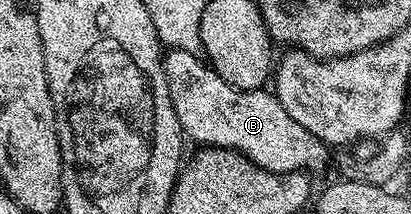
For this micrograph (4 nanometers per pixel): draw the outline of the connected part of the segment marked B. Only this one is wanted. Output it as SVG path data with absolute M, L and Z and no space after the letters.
M181 49L169 50L163 56L162 63L171 105L178 116L180 129L191 142L194 140L195 144L206 147L235 149L236 152L250 158L260 169L271 173L315 173L314 171L320 171L325 167L330 153L327 145L306 130L306 127L299 126L290 118L273 92L266 89L246 91L230 87L203 58Z

